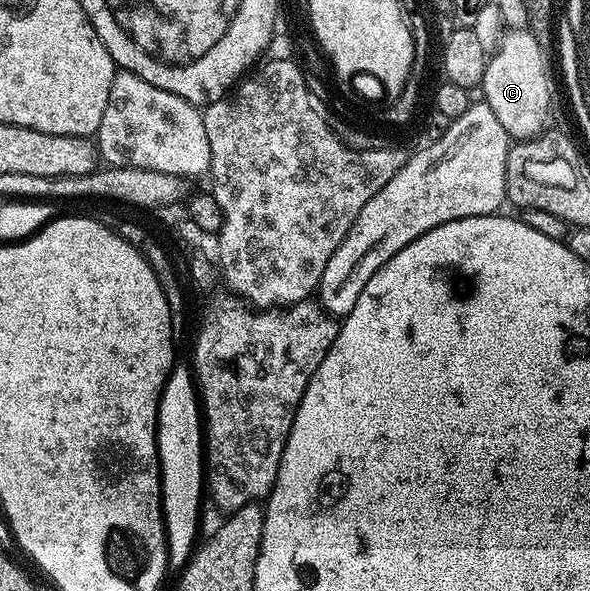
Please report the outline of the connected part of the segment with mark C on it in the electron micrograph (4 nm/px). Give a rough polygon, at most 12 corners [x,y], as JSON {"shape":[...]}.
{"shape":[[529,28],[510,29],[480,86],[511,138],[550,113],[550,61]]}

